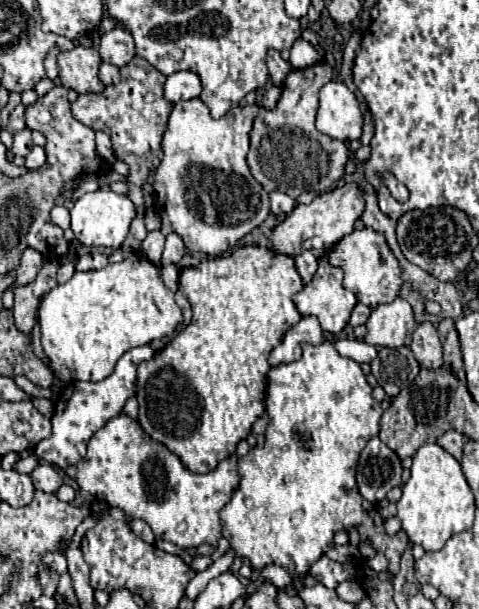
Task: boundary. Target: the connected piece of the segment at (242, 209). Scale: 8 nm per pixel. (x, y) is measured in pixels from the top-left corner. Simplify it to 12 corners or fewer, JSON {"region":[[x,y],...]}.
{"region":[[174,106],[162,234],[226,254],[270,214],[246,164],[258,106]]}

